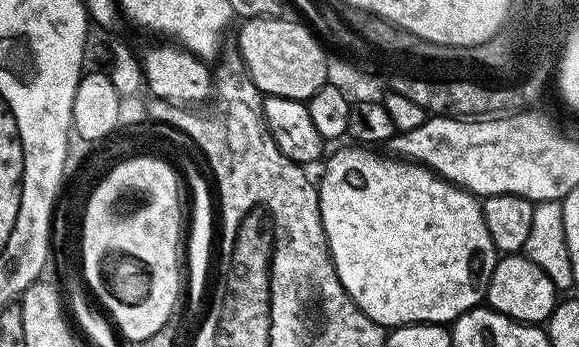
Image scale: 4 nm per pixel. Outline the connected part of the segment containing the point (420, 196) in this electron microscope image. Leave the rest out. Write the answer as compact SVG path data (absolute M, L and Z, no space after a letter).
M351 143L348 146L348 149L339 149L331 158L329 158L330 156L326 158L327 166L323 169L323 178L318 178L317 188L323 230L327 236L327 246L331 252L335 270L345 291L357 303L357 307L361 311L365 311L365 315L369 315L369 319L373 319L384 327L420 323L453 323L461 314L476 308L487 296L487 288L497 260L497 250L489 235L489 227L485 227L485 215L480 198L476 194L468 193L466 189L454 185L452 181L440 177L425 165L416 165L414 161L405 161L394 155L388 155L386 152L364 147L359 143Z

